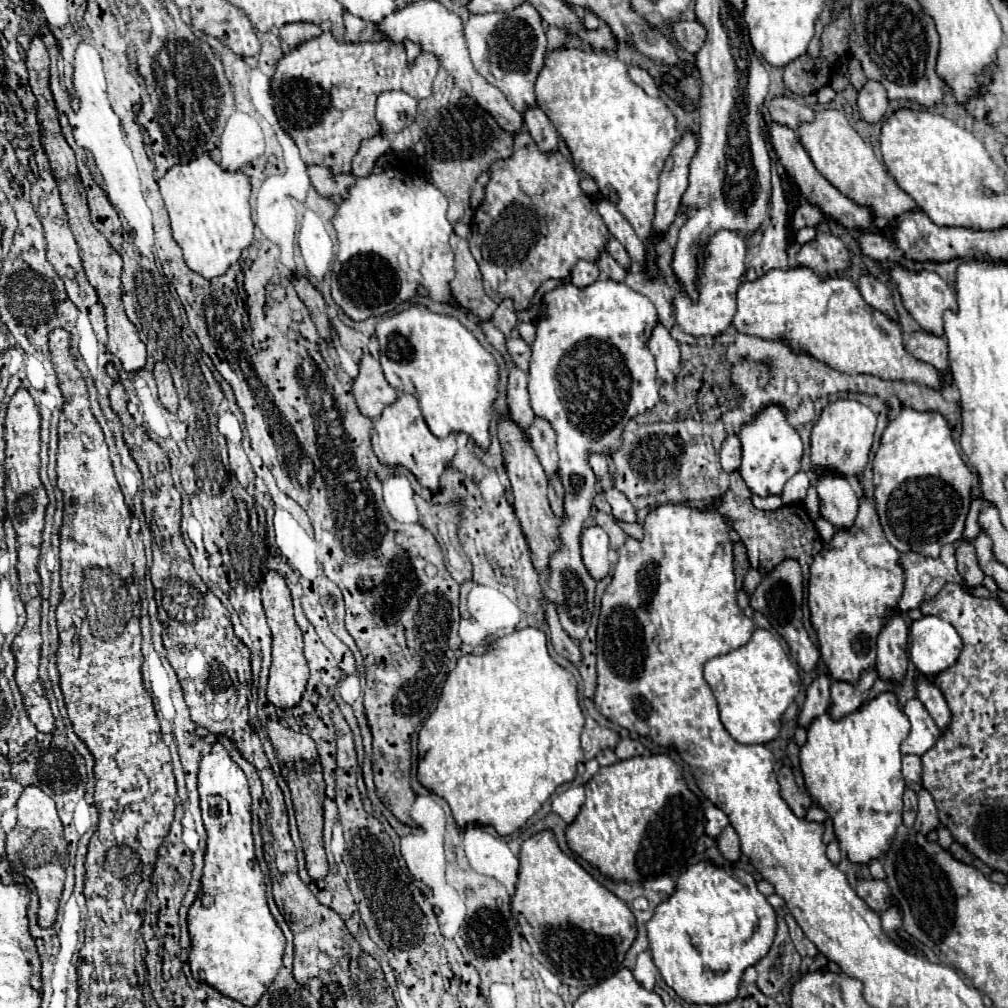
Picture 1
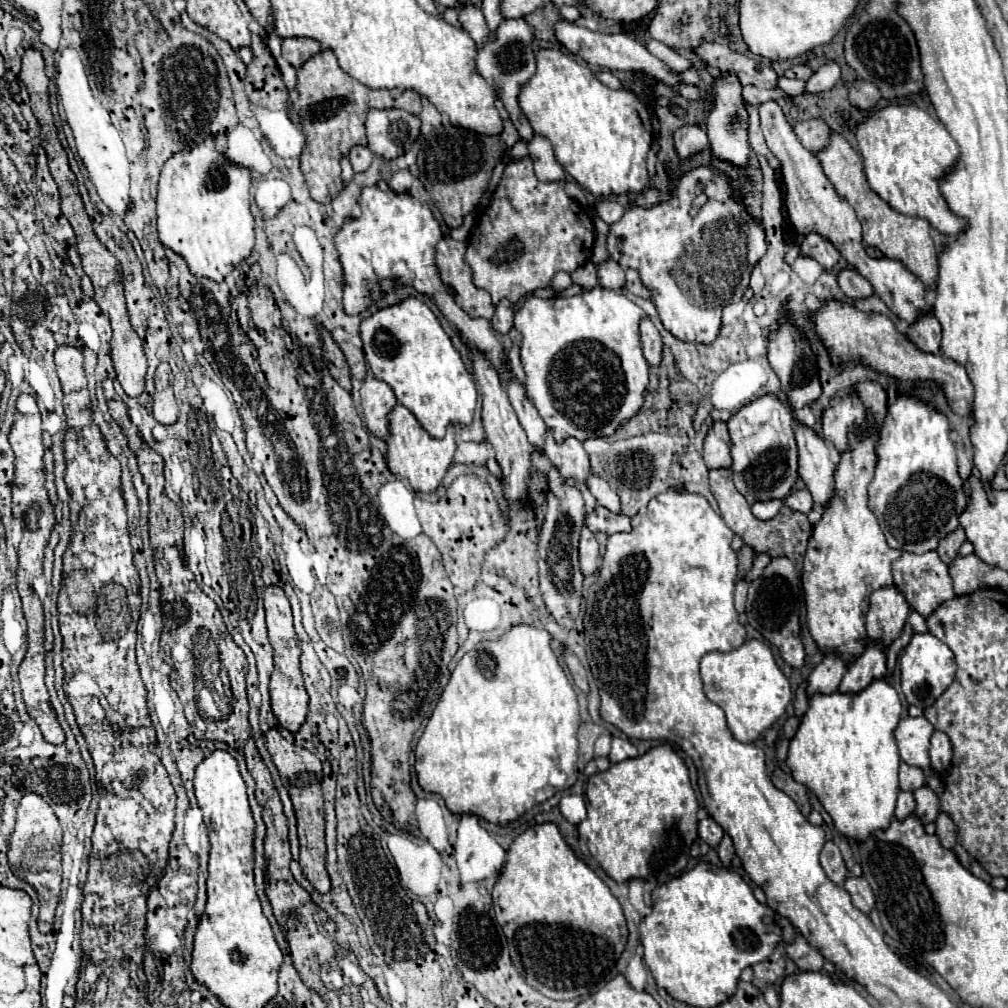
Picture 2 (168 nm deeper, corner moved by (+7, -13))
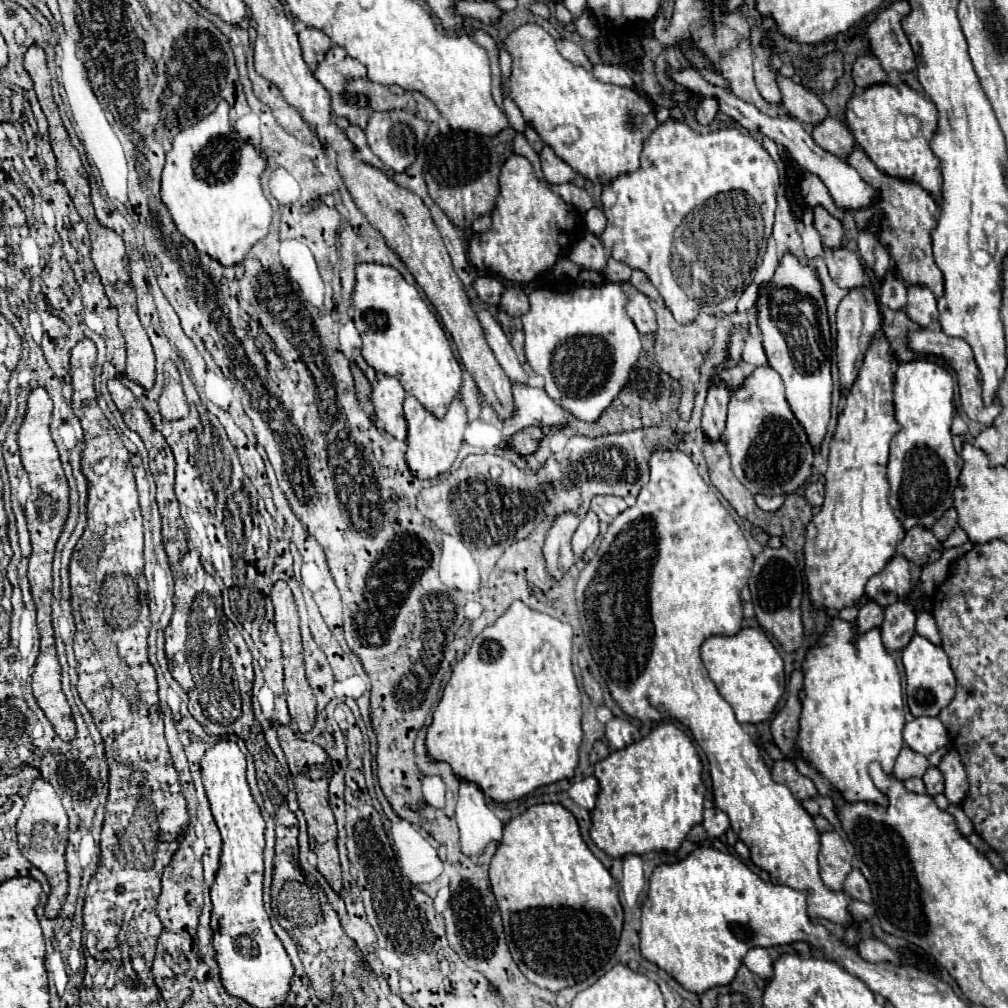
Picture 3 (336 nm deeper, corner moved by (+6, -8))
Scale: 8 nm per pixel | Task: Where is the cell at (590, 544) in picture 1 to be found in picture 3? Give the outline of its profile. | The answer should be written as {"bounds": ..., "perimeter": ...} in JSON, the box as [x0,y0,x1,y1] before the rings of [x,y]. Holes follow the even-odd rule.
{"bounds":[573,510,599,558],"perimeter":[[[589,510],[573,534],[573,552],[577,554],[577,558],[585,554],[585,550],[597,540],[597,536],[599,536],[599,520],[595,512]]]}

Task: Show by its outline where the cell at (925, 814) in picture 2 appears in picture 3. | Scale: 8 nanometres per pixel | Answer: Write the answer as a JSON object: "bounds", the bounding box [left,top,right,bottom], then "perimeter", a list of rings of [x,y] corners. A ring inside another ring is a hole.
{"bounds":[923,768,943,796],"perimeter":[[[929,768],[923,776],[923,782],[925,782],[925,790],[929,796],[943,794],[943,776],[937,768]]]}

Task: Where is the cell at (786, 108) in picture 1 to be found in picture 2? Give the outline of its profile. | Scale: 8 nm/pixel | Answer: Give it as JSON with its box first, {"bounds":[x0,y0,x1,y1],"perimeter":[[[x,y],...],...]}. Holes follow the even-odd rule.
{"bounds":[794,119,830,153],"perimeter":[[[810,119],[810,121],[800,121],[794,125],[794,133],[800,139],[800,143],[812,151],[818,153],[820,149],[824,149],[828,145],[828,137],[830,137],[830,127],[826,121],[822,119]]]}

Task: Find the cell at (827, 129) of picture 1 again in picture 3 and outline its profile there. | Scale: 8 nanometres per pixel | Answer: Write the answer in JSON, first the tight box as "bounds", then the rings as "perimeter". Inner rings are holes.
{"bounds":[845,148,943,298],"perimeter":[[[853,148],[853,152],[845,158],[849,166],[853,166],[861,178],[877,190],[877,198],[873,204],[861,208],[861,210],[847,210],[847,216],[855,222],[857,230],[869,230],[875,218],[879,218],[879,232],[875,232],[877,240],[889,250],[897,270],[901,272],[901,278],[909,282],[911,286],[925,286],[929,288],[937,298],[943,294],[943,274],[935,266],[933,252],[931,252],[931,232],[937,226],[939,218],[939,206],[933,202],[933,198],[917,184],[905,182],[899,178],[885,176],[877,170],[877,166],[867,158],[867,154],[861,148]]]}

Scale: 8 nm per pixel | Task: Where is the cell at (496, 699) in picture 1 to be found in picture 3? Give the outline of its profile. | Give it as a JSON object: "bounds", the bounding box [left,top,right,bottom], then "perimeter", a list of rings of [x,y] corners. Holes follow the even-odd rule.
{"bounds":[425,600,583,804],"perimeter":[[[515,600],[493,626],[487,626],[475,638],[465,656],[453,666],[451,680],[427,728],[425,746],[429,758],[447,762],[457,780],[477,784],[497,804],[515,802],[541,786],[573,778],[583,732],[581,694],[571,668],[571,638],[573,630],[569,624]]]}

